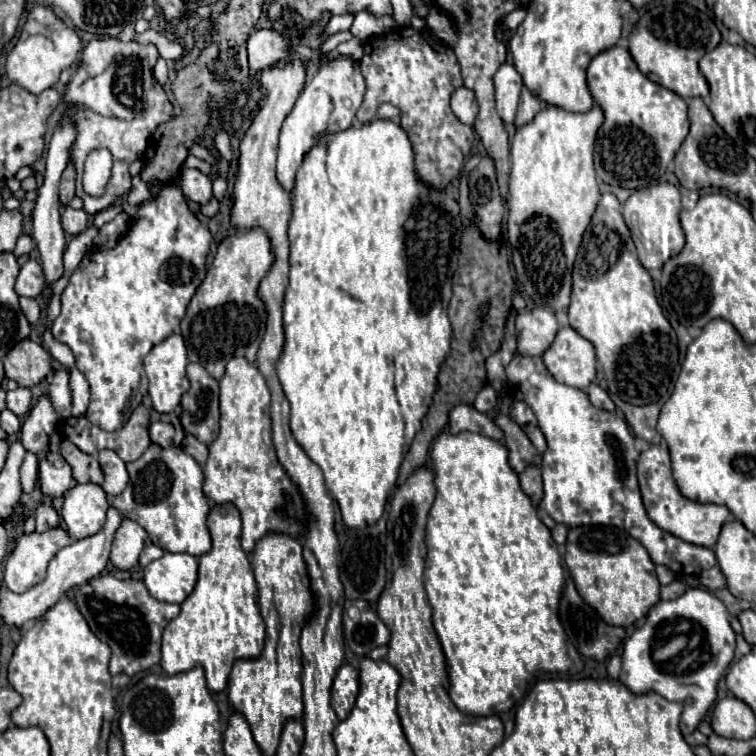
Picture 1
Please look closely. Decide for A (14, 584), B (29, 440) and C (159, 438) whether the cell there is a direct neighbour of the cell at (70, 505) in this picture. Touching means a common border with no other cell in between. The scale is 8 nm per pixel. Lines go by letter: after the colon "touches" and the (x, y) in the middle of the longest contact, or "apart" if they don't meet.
A: touches (67, 532)
B: apart
C: apart

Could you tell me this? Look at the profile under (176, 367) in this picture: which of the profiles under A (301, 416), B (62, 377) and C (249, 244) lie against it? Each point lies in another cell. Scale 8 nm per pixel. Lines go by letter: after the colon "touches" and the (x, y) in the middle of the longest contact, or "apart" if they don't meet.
A: apart
B: apart
C: touches (184, 345)

